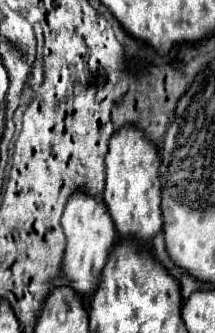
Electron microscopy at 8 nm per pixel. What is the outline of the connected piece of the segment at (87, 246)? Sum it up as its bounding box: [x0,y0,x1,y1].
[61,190,117,294]

